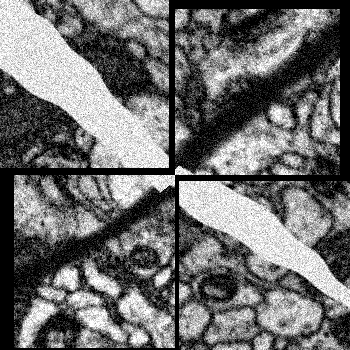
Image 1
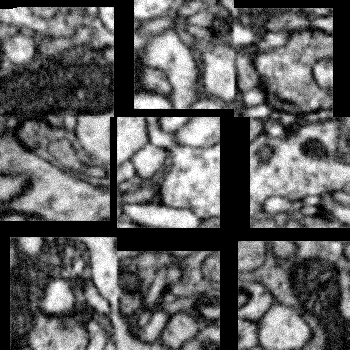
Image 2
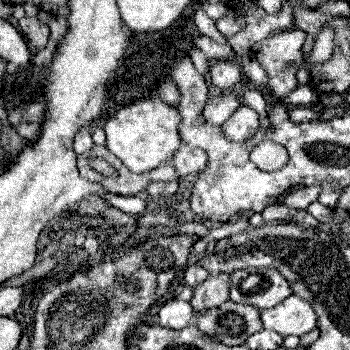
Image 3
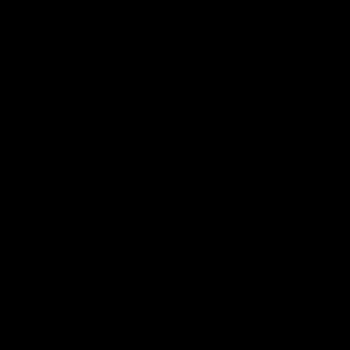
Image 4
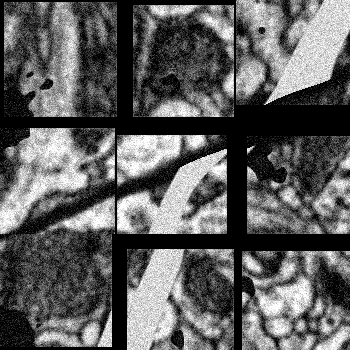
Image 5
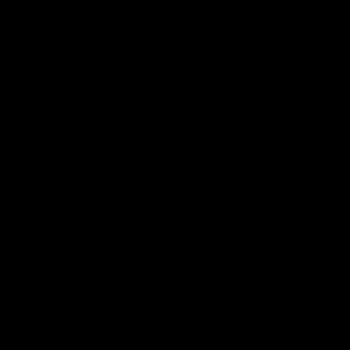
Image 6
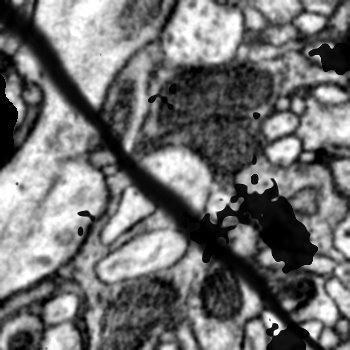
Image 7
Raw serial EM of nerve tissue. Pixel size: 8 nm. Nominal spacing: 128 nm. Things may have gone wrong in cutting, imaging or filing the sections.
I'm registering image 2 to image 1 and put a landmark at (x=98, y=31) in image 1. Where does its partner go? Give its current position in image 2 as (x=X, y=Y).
(x=57, y=55)

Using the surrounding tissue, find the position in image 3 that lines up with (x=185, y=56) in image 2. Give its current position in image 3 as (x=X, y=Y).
(x=185, y=60)

